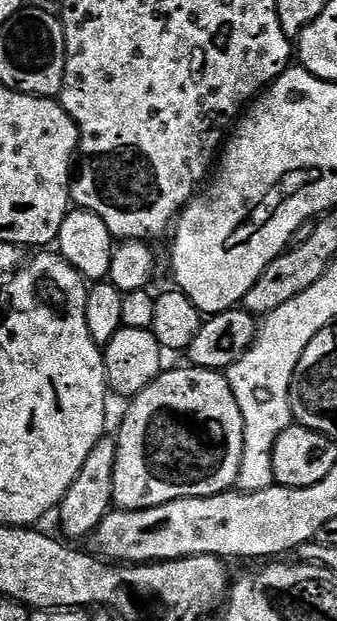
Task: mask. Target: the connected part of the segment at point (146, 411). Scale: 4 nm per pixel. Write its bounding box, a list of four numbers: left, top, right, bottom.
[114,364,244,510]

